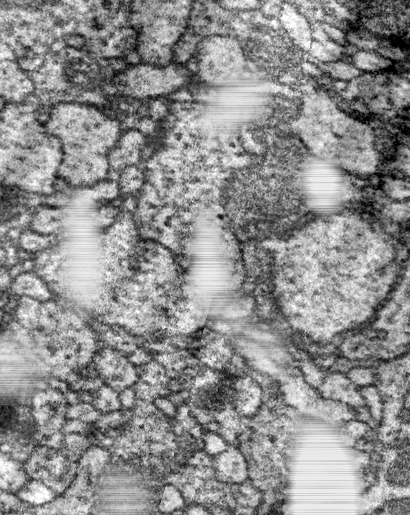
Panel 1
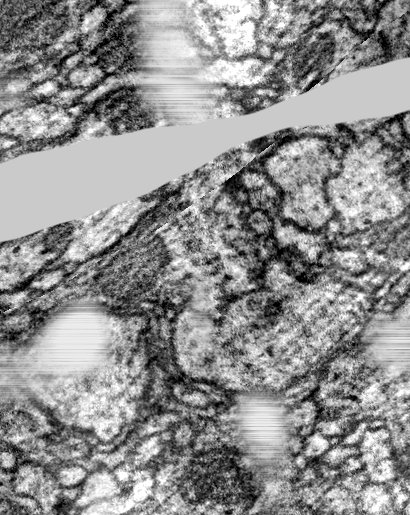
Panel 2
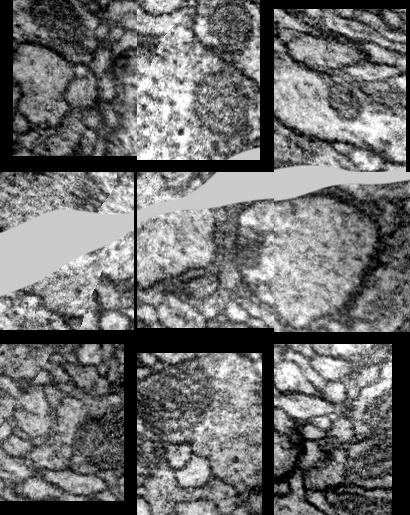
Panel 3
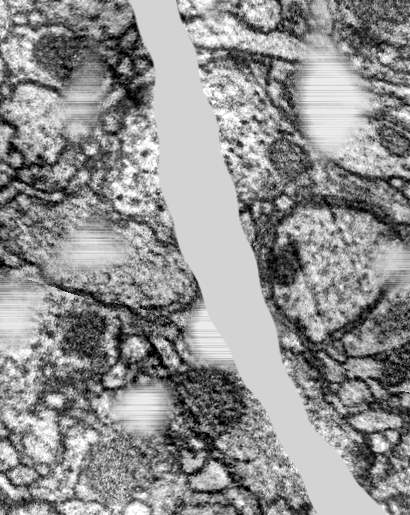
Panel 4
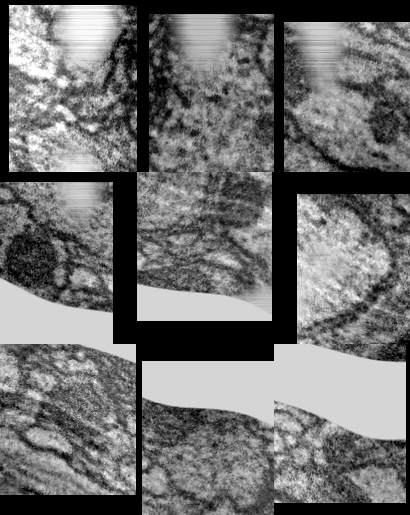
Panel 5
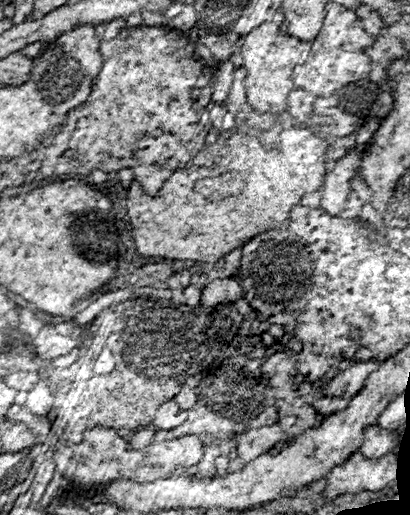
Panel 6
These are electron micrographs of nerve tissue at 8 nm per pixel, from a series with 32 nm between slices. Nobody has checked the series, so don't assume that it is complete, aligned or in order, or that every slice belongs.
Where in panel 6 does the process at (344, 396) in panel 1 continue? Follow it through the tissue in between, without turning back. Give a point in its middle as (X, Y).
(47, 346)

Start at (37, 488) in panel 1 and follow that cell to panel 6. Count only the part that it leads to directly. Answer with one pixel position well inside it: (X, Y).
(331, 405)

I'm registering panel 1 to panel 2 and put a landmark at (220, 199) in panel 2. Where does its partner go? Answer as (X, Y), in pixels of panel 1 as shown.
(166, 151)

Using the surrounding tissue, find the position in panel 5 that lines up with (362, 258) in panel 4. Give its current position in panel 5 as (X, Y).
(350, 257)

